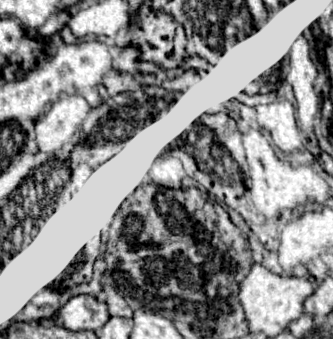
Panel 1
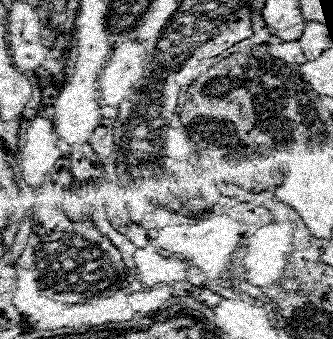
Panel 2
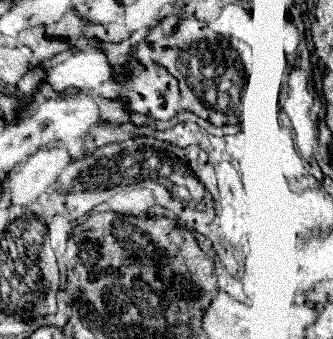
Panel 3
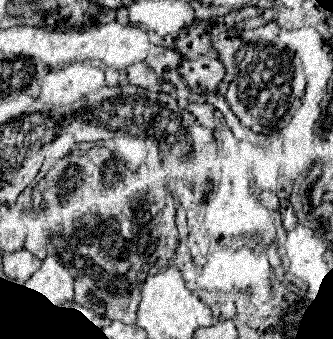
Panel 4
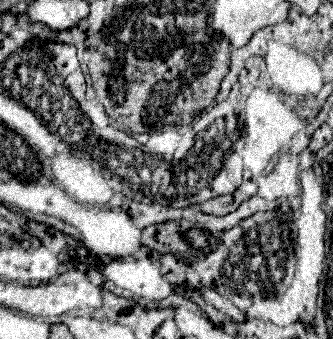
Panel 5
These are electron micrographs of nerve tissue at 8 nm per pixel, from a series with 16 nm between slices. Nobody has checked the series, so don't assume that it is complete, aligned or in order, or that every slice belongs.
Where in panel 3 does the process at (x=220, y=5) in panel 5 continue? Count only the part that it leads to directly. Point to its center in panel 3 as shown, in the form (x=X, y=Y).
(x=240, y=333)

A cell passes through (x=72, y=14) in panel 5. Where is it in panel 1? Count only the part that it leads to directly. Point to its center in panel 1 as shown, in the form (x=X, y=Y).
(x=82, y=312)

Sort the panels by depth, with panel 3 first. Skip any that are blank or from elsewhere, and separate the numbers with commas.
3, 1, 4, 2, 5

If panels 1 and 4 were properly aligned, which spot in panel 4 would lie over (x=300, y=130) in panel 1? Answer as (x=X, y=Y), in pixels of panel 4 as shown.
(x=280, y=175)

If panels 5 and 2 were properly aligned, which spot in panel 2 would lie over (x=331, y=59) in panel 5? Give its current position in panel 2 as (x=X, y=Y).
(x=283, y=289)

